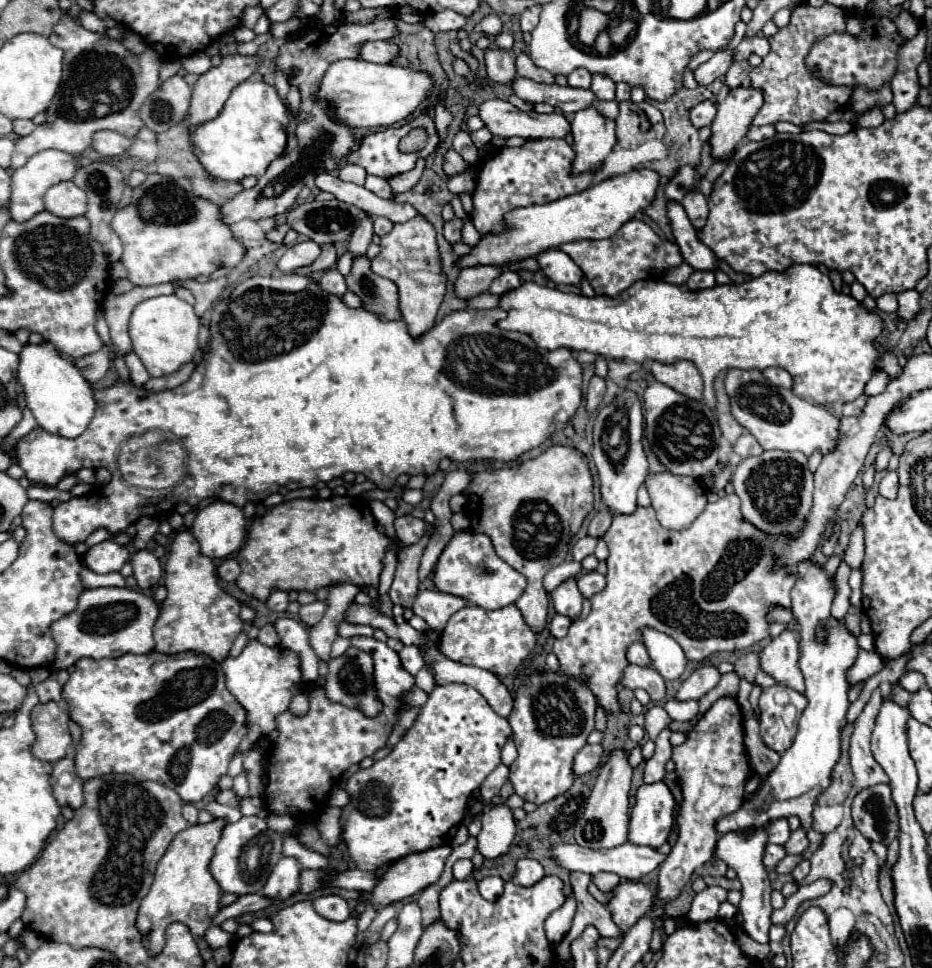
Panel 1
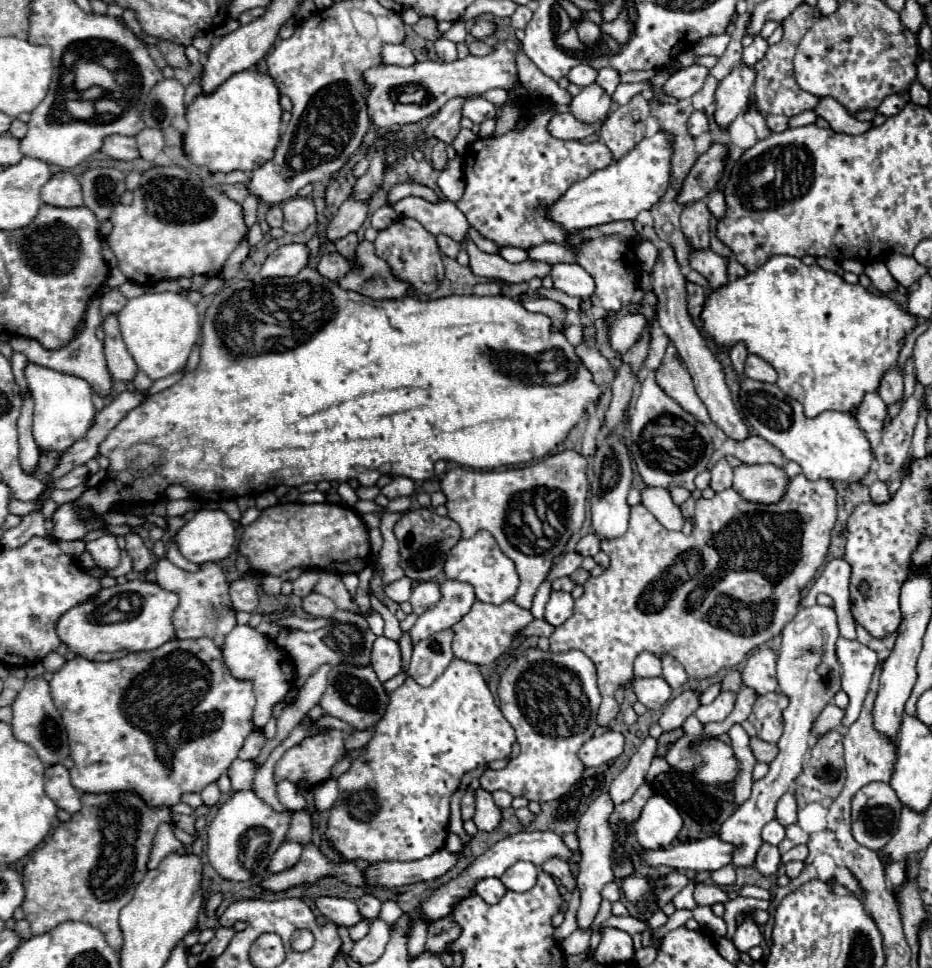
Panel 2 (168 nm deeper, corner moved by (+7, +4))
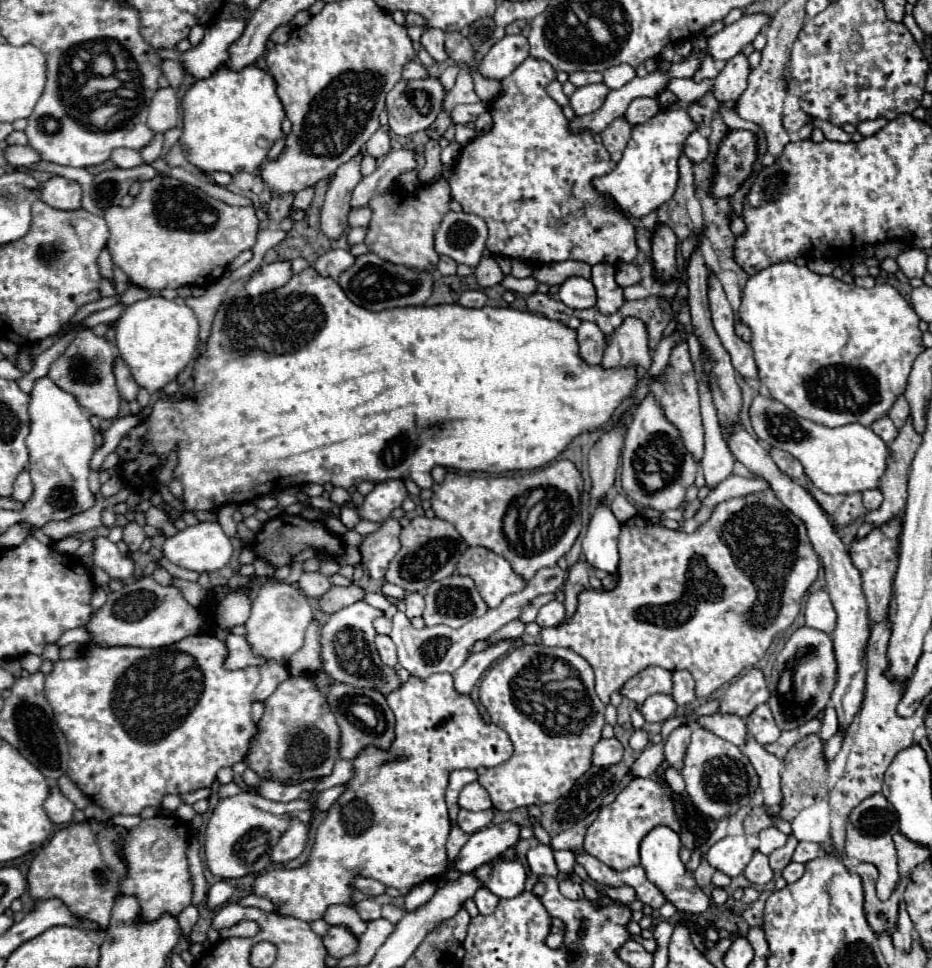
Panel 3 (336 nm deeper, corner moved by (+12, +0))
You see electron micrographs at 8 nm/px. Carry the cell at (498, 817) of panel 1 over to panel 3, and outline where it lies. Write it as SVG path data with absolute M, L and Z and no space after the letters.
M472 782L472 784L468 784L468 786L462 788L458 804L460 804L460 808L472 810L472 812L492 808L492 800L490 800L488 792L478 782Z

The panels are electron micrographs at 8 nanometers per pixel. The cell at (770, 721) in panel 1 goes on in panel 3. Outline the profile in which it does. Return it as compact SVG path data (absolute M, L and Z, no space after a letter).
M760 704L750 716L748 716L748 732L760 742L760 744L772 744L778 740L780 736L780 730L778 726L774 724L774 718L772 718L772 712L768 708L768 704Z

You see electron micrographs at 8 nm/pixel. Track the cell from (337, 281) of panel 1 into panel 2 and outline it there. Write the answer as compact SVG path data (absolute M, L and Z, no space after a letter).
M327 252L319 256L317 272L329 280L341 280L349 270L351 270L351 260L347 260L339 252Z

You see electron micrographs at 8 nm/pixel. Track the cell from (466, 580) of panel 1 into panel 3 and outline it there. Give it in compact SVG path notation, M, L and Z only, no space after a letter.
M470 546L458 560L458 574L470 576L488 608L496 608L508 594L520 592L524 580L514 574L510 562L486 548Z

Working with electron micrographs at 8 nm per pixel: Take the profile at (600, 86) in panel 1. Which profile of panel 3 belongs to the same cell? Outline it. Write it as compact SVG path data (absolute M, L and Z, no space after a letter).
M618 64L618 66L612 66L612 68L608 68L608 70L604 70L604 84L610 88L610 90L618 90L618 88L622 88L626 82L630 82L634 76L636 76L636 72L634 72L634 68L630 68L628 64Z

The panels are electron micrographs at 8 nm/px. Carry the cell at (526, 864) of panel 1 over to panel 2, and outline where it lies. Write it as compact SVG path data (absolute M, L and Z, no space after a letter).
M515 862L513 866L509 866L505 870L505 874L501 876L501 882L505 884L507 890L513 892L527 892L535 886L537 880L537 866L531 862Z

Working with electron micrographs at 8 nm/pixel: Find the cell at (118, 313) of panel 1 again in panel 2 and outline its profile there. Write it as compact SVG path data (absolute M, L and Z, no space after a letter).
M107 316L103 320L103 330L105 330L105 358L111 376L121 382L131 382L137 374L137 364L125 348L117 318Z

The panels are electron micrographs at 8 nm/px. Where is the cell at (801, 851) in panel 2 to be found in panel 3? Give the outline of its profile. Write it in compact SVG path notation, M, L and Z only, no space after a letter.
M798 842L796 850L794 850L794 856L792 856L792 862L810 862L818 856L818 844L816 842Z

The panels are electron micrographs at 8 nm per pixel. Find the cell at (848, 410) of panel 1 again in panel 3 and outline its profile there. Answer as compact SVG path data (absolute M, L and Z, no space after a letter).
M882 416L882 420L874 420L874 424L870 424L872 432L878 434L886 444L890 444L896 438L896 428L892 424L892 420L888 416Z

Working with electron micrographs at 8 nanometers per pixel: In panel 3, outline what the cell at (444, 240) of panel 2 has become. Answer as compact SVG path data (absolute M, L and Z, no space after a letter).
M440 256L440 262L436 266L436 270L442 274L442 276L450 276L450 274L456 274L456 262L450 260L448 256Z

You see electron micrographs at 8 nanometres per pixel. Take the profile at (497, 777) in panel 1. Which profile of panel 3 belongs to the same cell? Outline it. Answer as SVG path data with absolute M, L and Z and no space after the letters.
M460 810L460 814L458 814L458 826L460 826L464 832L472 834L472 832L476 832L476 830L486 828L486 826L492 822L492 818L494 818L494 814L482 814L482 812Z

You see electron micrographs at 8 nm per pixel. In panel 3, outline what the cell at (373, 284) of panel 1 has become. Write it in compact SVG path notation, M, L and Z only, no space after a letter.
M356 156L350 162L342 164L336 170L336 176L326 192L326 200L320 212L320 226L322 232L330 240L338 240L350 226L348 226L348 214L350 214L350 194L354 186L360 182L360 158Z

